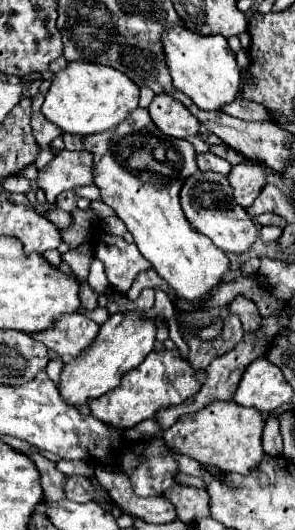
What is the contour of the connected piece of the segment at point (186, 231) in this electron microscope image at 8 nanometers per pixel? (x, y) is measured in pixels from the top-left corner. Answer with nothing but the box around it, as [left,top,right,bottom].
[65,108,231,340]

